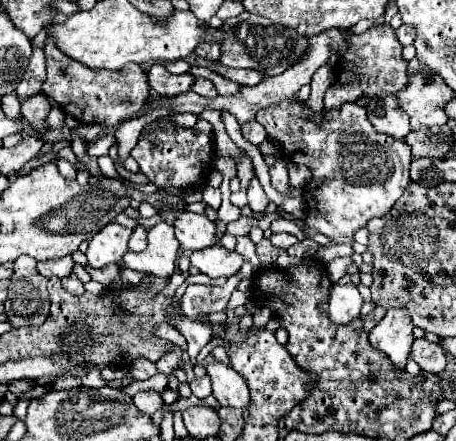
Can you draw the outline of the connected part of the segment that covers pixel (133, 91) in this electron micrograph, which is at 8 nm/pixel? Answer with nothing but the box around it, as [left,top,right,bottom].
[42,36,148,126]

